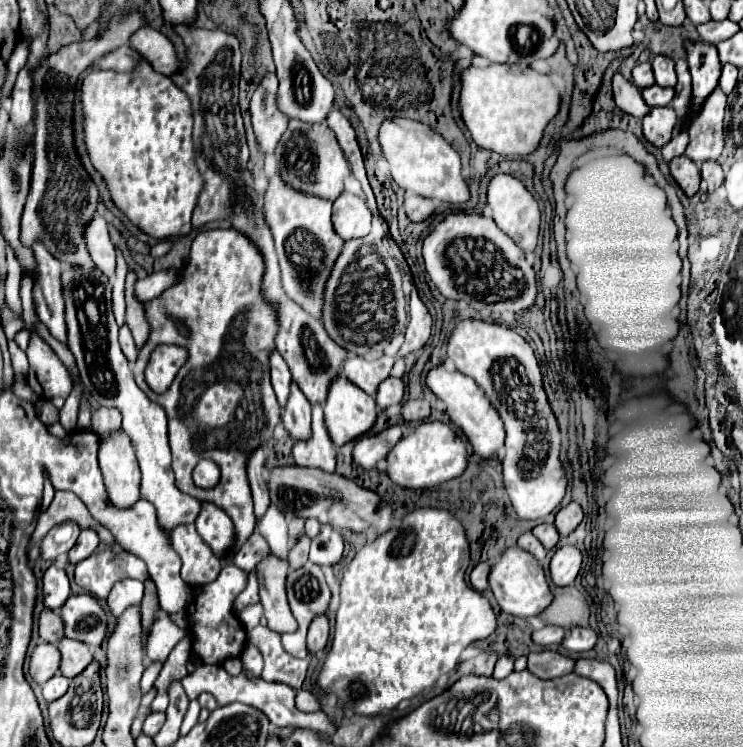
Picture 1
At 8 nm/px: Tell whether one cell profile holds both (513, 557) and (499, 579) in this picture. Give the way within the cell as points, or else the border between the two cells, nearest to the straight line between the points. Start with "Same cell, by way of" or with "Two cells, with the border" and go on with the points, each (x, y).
Same cell, by way of (503, 567)

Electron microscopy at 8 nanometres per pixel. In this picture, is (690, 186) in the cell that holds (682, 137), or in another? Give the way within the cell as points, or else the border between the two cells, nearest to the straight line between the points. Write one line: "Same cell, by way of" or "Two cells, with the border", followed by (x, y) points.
Two cells, with the border (669, 163), (674, 158), (685, 155)

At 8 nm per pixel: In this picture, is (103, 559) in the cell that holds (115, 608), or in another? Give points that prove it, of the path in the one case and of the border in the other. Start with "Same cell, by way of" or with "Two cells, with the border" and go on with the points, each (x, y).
Two cells, with the border (106, 600), (114, 584), (120, 580), (131, 578), (145, 583)

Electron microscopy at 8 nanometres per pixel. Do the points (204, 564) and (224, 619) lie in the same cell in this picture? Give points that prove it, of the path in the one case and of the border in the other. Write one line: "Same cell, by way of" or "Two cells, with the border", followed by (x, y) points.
Two cells, with the border (195, 595), (201, 591), (203, 585), (213, 582), (218, 577), (220, 570), (223, 568), (223, 562)

